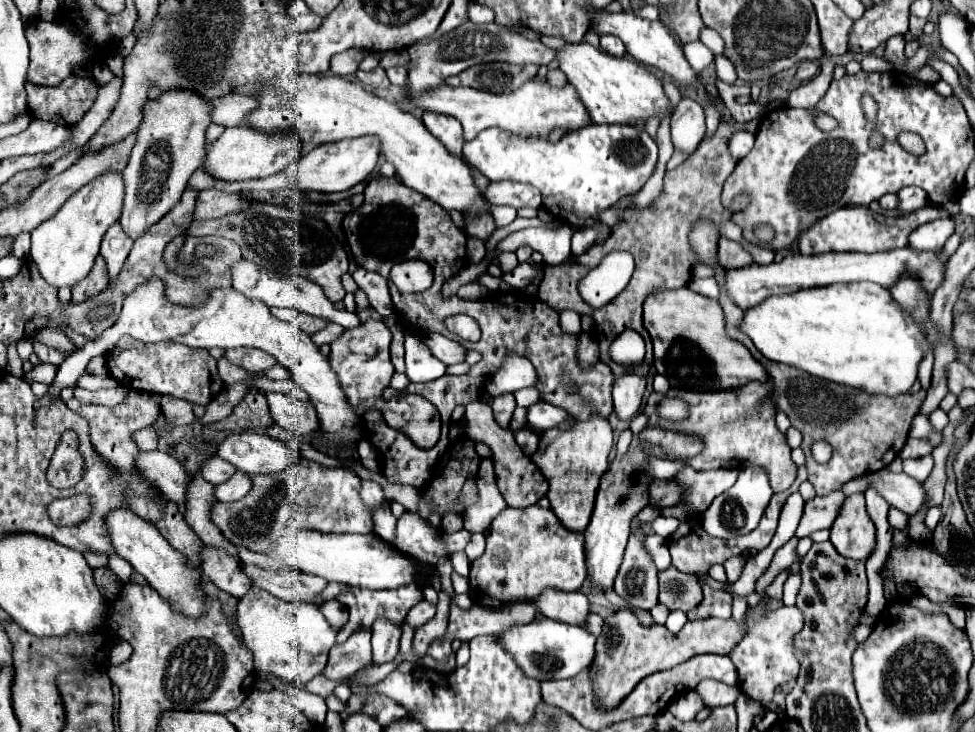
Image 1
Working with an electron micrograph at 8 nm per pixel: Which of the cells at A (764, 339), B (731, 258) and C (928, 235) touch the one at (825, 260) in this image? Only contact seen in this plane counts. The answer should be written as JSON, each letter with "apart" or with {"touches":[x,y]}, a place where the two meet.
{"A":{"touches":[817,286]},"B":{"touches":[739,267]},"C":{"touches":[923,250]}}

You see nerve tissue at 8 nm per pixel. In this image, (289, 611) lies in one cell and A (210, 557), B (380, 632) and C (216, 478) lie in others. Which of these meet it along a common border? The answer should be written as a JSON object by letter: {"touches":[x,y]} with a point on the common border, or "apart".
{"A":{"touches":[245,592]},"B":"apart","C":"apart"}

